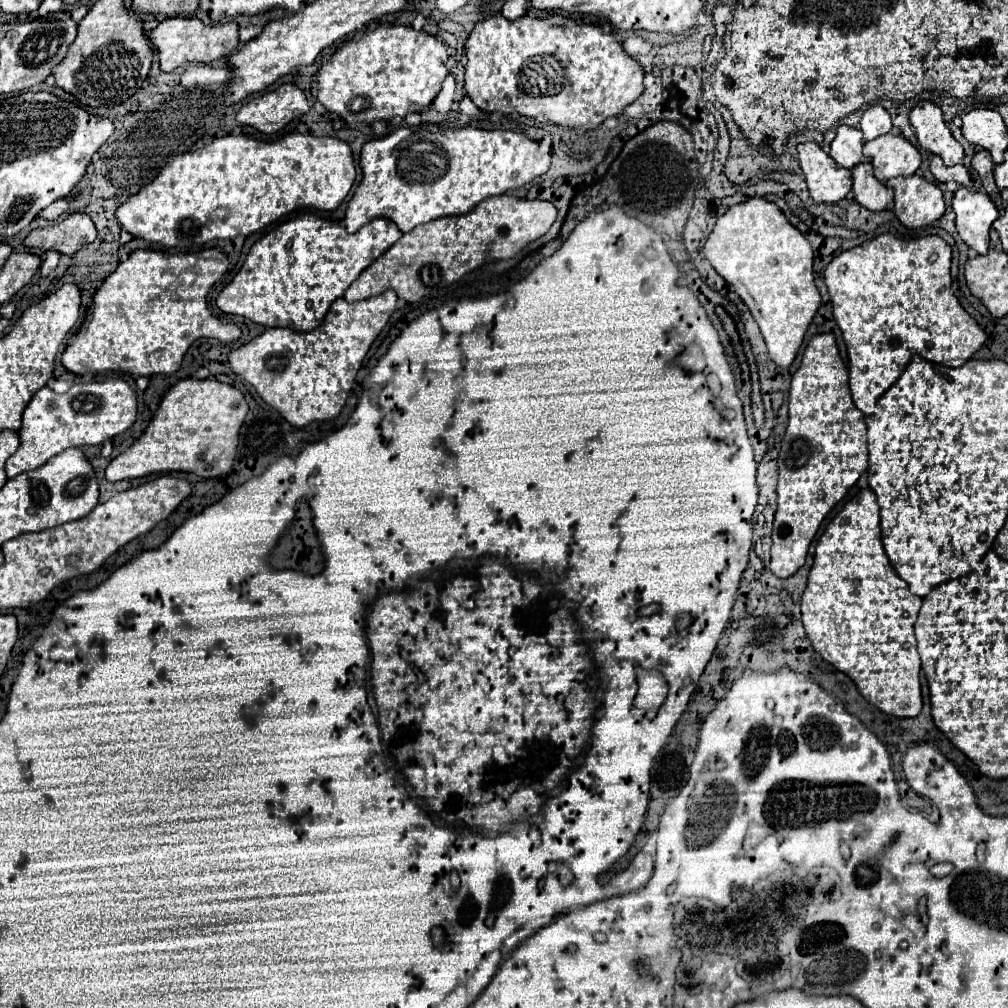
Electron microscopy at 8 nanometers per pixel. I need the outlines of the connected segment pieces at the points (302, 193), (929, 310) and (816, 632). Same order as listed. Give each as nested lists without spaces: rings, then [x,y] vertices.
[[[298,132],[286,134],[280,140],[264,142],[250,138],[246,134],[240,136],[220,136],[210,144],[178,154],[170,164],[162,168],[156,180],[144,186],[138,194],[130,196],[118,210],[116,218],[120,226],[128,230],[132,236],[140,236],[148,242],[158,242],[162,246],[174,248],[190,248],[202,246],[216,238],[236,238],[248,236],[274,220],[290,214],[298,208],[318,208],[318,210],[334,210],[348,196],[356,178],[354,158],[350,146],[344,140],[332,136],[302,136]]]
[[[880,234],[868,244],[868,248],[858,246],[844,250],[826,266],[824,282],[832,298],[834,320],[838,322],[848,348],[852,398],[864,414],[876,412],[878,398],[900,378],[914,354],[920,354],[924,360],[936,364],[962,366],[984,344],[984,330],[960,306],[956,294],[952,292],[950,254],[952,248],[940,236],[902,240],[892,234]]]
[[[866,488],[856,494],[826,526],[816,544],[808,586],[802,594],[802,624],[812,648],[834,668],[848,674],[870,704],[890,716],[914,718],[922,710],[920,658],[914,638],[914,622],[922,606],[922,598],[914,596],[908,590],[908,584],[892,570],[882,546],[878,510],[876,494]]]

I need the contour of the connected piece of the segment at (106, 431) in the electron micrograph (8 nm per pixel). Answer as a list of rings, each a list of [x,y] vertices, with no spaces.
[[[122,378],[104,382],[78,382],[66,394],[56,394],[52,388],[40,388],[22,414],[20,448],[6,460],[6,474],[14,478],[22,472],[46,464],[52,456],[72,446],[94,446],[130,428],[136,420],[136,394]]]

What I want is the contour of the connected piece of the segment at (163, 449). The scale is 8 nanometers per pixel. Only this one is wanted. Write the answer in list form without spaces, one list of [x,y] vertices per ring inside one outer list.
[[[184,378],[166,392],[146,432],[126,452],[110,460],[106,478],[118,482],[158,472],[194,472],[202,478],[228,474],[236,458],[238,430],[246,414],[248,404],[238,388],[214,378]]]

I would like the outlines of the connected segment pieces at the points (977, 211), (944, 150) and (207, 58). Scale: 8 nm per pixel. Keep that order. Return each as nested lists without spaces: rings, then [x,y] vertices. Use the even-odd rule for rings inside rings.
[[[958,188],[952,198],[952,210],[956,212],[954,222],[960,238],[978,254],[988,254],[988,232],[998,218],[998,210],[990,196]]]
[[[920,100],[910,112],[910,124],[914,126],[916,138],[924,150],[940,156],[946,166],[962,162],[962,144],[948,130],[942,110],[936,104]]]
[[[164,18],[156,30],[150,32],[150,40],[154,48],[158,48],[160,54],[160,70],[172,72],[182,64],[188,62],[200,62],[210,64],[214,60],[220,60],[222,56],[230,56],[232,50],[238,48],[238,24],[236,22],[224,22],[224,24],[204,24],[200,18]]]

